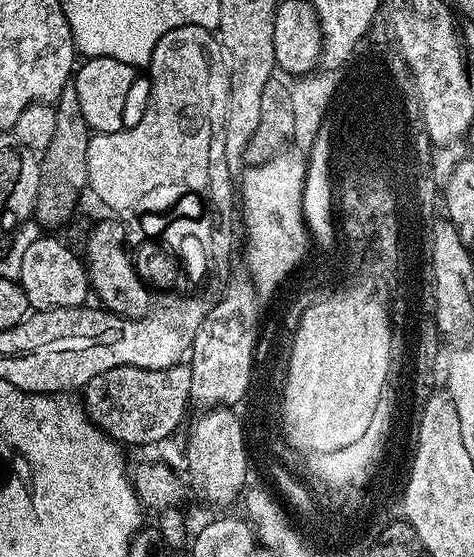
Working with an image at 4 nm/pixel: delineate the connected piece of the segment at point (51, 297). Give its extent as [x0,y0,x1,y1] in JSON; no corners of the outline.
[18,235,89,309]

